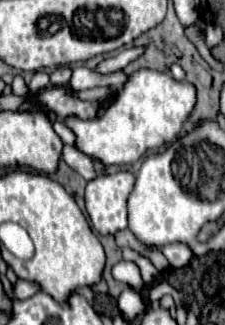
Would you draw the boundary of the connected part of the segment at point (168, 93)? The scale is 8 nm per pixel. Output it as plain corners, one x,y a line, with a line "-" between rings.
139,69
129,75
129,81
117,91
115,103
103,117
93,121
67,117
65,125
77,135
77,149
85,155
101,159
105,165
133,165
149,149
159,149
178,138
195,101
197,93
191,83
175,81
169,73

